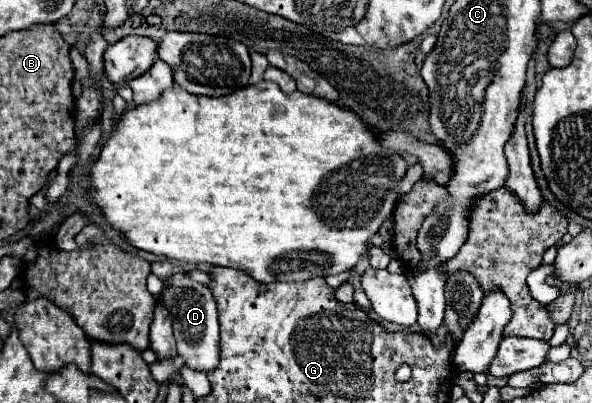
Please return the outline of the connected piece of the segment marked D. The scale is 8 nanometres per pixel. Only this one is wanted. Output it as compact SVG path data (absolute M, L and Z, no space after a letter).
M168 260L152 262L152 274L158 278L168 278L168 288L162 294L164 304L170 310L172 324L174 324L174 338L178 346L178 356L184 358L186 366L196 372L212 372L218 368L220 362L220 338L218 338L218 314L216 314L216 302L210 294L210 288L204 284L198 284L186 276L186 270L174 266Z

